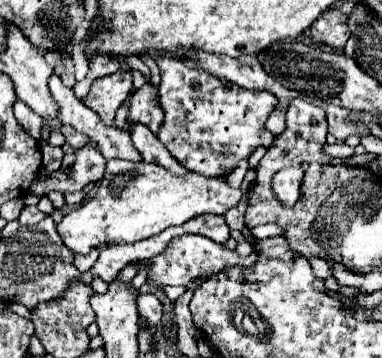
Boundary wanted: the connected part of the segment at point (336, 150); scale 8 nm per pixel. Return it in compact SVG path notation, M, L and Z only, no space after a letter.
M337 143L337 145L329 145L327 153L331 157L351 157L353 155L353 147L349 147L345 143Z

